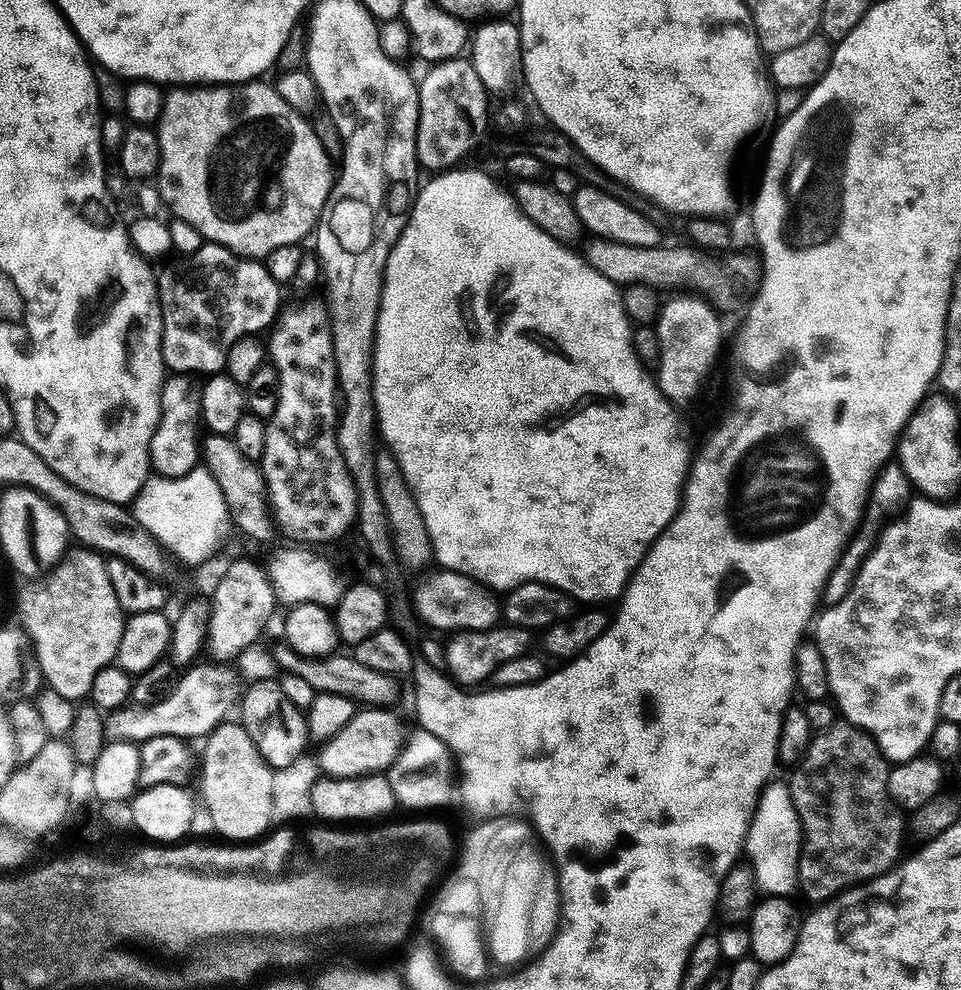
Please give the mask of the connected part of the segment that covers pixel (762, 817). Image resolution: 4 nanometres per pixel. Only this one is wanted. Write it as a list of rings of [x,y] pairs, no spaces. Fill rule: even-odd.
[[[779,778],[764,785],[756,803],[752,820],[748,823],[748,836],[744,840],[746,860],[754,870],[756,887],[769,896],[793,895],[798,888],[802,829],[798,810],[794,810],[791,787]],[[748,856],[748,857],[747,857]]]

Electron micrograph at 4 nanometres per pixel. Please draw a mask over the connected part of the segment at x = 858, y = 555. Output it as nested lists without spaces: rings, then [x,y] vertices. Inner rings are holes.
[[[889,462],[881,468],[879,475],[876,476],[875,483],[872,484],[872,491],[868,497],[868,507],[863,521],[857,527],[855,536],[848,541],[848,546],[840,556],[840,561],[834,566],[830,578],[824,583],[822,600],[825,605],[837,604],[842,602],[842,598],[846,598],[852,580],[856,576],[856,571],[860,569],[860,565],[864,563],[868,553],[872,551],[878,533],[883,529],[889,518],[895,517],[909,503],[913,492],[914,489],[909,478],[899,463]]]

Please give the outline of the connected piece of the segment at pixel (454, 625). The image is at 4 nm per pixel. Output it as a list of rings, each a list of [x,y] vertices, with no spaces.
[[[436,570],[433,576],[422,581],[416,588],[416,593],[411,593],[410,603],[415,615],[421,621],[424,620],[432,628],[437,628],[443,634],[455,634],[458,632],[481,632],[487,628],[495,628],[502,620],[502,604],[498,599],[497,593],[485,584],[479,584],[474,578],[470,578],[461,572],[450,572],[447,570]]]

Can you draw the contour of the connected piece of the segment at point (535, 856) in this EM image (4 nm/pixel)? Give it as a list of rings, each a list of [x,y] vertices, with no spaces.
[[[491,817],[481,821],[468,836],[466,844],[464,846],[464,854],[462,856],[462,864],[458,868],[459,875],[466,877],[466,879],[474,882],[477,887],[478,897],[480,901],[480,921],[478,923],[480,932],[482,935],[482,941],[485,943],[485,951],[489,956],[489,959],[495,964],[498,963],[502,966],[516,966],[523,963],[525,960],[531,959],[533,956],[539,955],[543,951],[543,948],[552,937],[555,935],[555,931],[559,923],[559,909],[560,909],[560,898],[559,888],[556,882],[555,871],[549,866],[543,851],[539,848],[537,841],[534,837],[533,829],[525,822],[518,822],[516,818],[503,818],[503,817]]]

